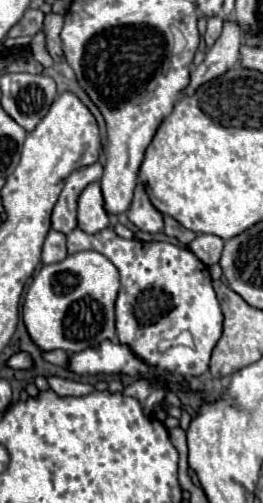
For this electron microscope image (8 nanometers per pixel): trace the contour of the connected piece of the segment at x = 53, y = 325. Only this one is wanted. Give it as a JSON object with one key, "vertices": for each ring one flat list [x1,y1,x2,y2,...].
{"vertices":[[76,252,62,262,42,266,30,282,22,306,22,320,32,342,42,352,64,350,70,354,98,346,104,340,116,342,114,302,118,288,118,270,98,252]]}

